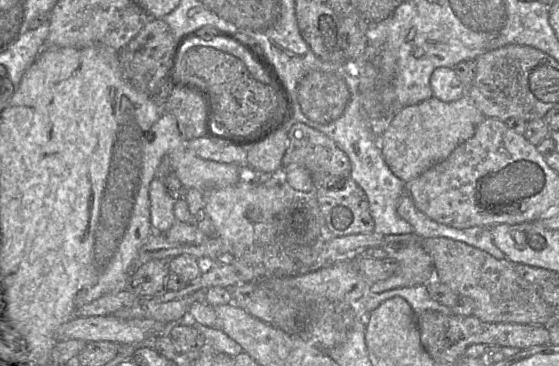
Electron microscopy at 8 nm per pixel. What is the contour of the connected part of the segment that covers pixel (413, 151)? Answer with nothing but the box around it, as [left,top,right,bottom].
[380,93,485,184]

